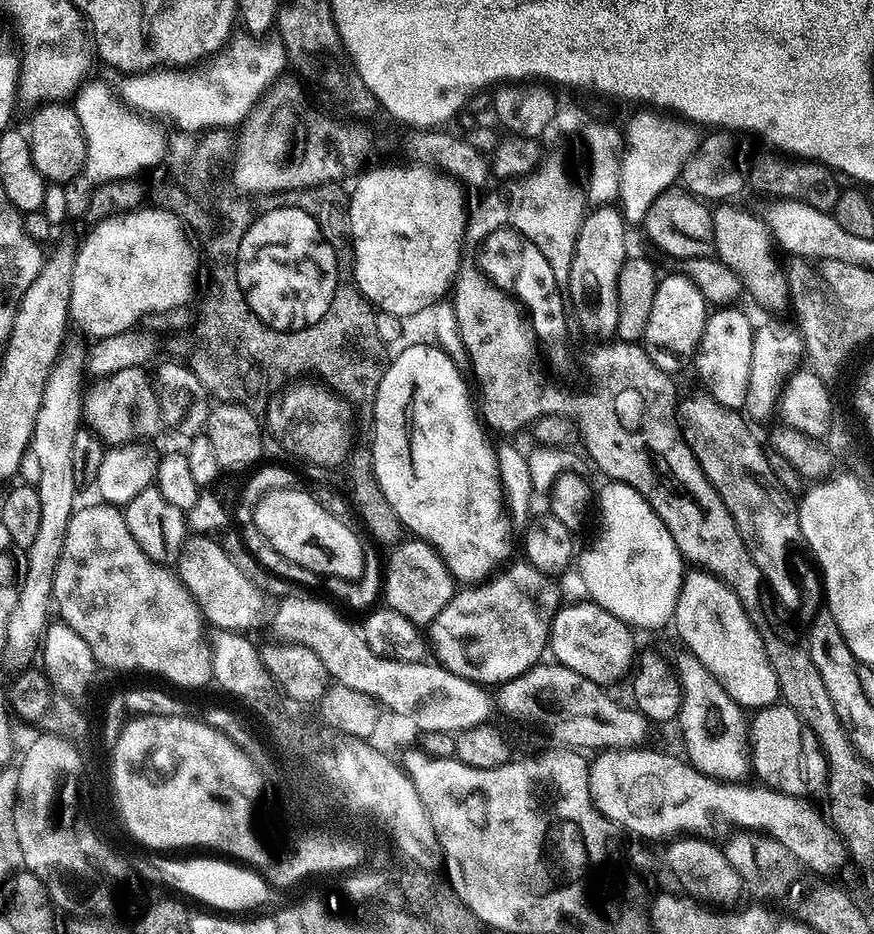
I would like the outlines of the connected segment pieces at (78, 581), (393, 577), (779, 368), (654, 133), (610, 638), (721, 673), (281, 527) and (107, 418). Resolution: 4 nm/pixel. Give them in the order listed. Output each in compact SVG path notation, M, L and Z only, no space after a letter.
M95 503L88 504L85 508L77 507L72 513L69 525L66 526L65 544L62 546L60 561L53 576L52 599L55 611L60 611L59 619L67 624L70 630L74 630L74 633L78 634L83 642L86 642L101 669L113 668L116 672L149 672L150 675L161 676L162 679L169 680L170 683L177 684L180 688L200 688L203 684L211 685L213 683L212 651L206 639L206 624L201 617L199 606L171 567L155 564L153 560L146 558L146 554L142 554L142 550L134 542L134 534L130 534L130 529L126 527L123 511L117 505Z
M415 538L405 539L395 545L389 552L392 553L388 556L388 569L385 567L382 572L383 603L399 614L405 615L410 622L419 626L425 626L431 620L434 620L434 622L439 621L443 608L458 591L457 581L454 579L452 571L445 566L444 559L427 542Z
M748 293L741 295L740 309L748 318L752 331L754 331L750 378L742 410L749 421L758 423L775 415L783 387L788 377L799 367L798 362L805 355L805 347L797 329L793 327L790 329L778 322L779 319L758 305L752 295Z
M640 110L628 120L628 125L623 125L624 153L622 154L622 182L620 183L619 207L624 213L624 219L629 225L643 225L646 210L654 206L654 198L679 181L680 171L684 164L698 150L702 139L702 132L696 124L684 118L677 118L672 114L661 114L656 110Z
M591 602L583 603L561 607L553 617L548 636L551 659L598 685L616 684L628 671L633 671L638 660L633 629L614 618L610 610L602 610L602 606Z
M692 570L689 576L687 573L683 577L676 603L675 624L681 642L688 647L685 649L696 656L706 670L710 670L722 690L726 690L726 694L730 694L741 708L759 710L780 700L778 678L766 658L762 638L746 618L734 590L718 577L703 570Z
M293 486L268 492L258 502L258 506L252 512L250 520L266 534L266 542L282 554L282 558L290 558L298 566L310 570L317 577L337 576L340 582L356 582L363 577L366 571L364 564L364 548L356 537L356 532L344 520L339 520L324 504L319 504L308 492L299 492L299 487Z
M144 368L118 370L109 376L93 379L83 393L83 423L105 445L140 442L162 428L160 403L149 373Z

